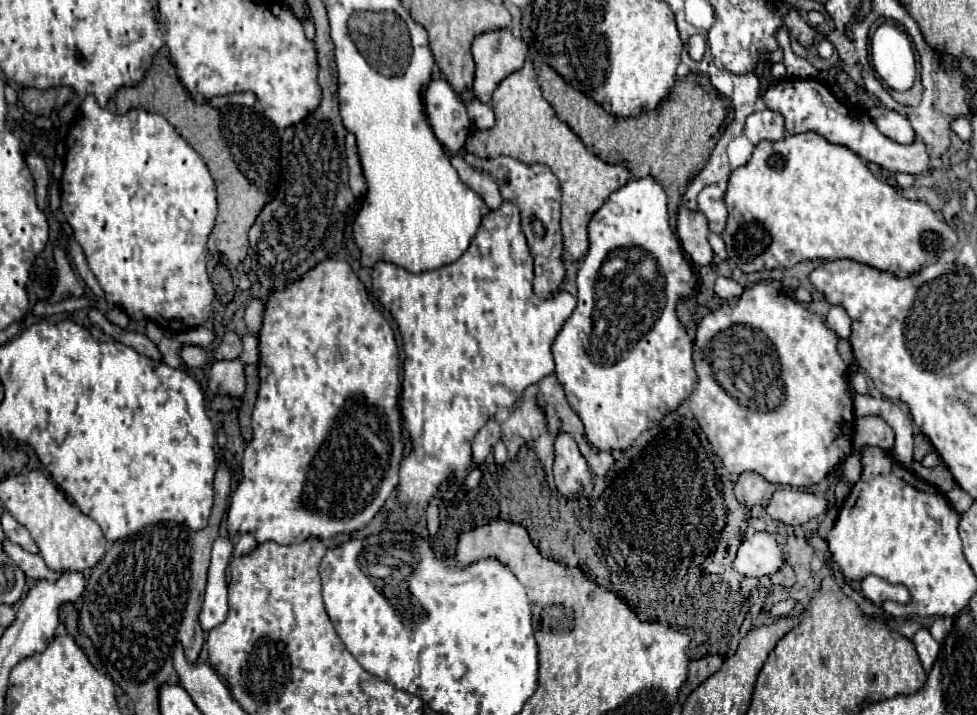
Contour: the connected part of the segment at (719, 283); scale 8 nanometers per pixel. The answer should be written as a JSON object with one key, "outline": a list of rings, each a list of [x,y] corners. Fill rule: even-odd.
{"outline":[[[718,277],[716,283],[714,283],[714,293],[720,297],[720,299],[732,299],[732,297],[738,297],[742,293],[742,287],[738,283],[734,283],[732,279],[726,279],[726,277]]]}

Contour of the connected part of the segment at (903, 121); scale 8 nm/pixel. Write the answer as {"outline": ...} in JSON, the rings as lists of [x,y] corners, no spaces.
{"outline":[[[882,105],[874,107],[872,121],[880,129],[880,133],[884,133],[886,137],[890,137],[896,143],[912,143],[914,141],[914,129],[912,129],[910,121],[906,119],[906,115],[900,115],[898,111],[886,109]]]}

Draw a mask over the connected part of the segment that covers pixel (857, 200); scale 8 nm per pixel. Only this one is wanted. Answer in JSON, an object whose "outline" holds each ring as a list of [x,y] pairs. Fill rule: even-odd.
{"outline":[[[812,131],[788,135],[788,137],[780,139],[780,141],[762,141],[762,143],[758,143],[754,147],[754,151],[752,151],[750,161],[744,167],[734,169],[734,173],[730,175],[728,191],[724,195],[724,201],[726,201],[726,207],[728,207],[728,223],[726,223],[724,231],[722,231],[722,239],[726,243],[728,259],[744,273],[764,271],[764,269],[786,269],[786,267],[792,267],[792,265],[796,265],[800,261],[810,261],[810,259],[830,259],[830,261],[834,261],[834,259],[852,259],[852,261],[876,267],[880,271],[888,271],[888,273],[894,273],[898,277],[906,277],[906,275],[912,275],[914,271],[918,271],[926,261],[934,263],[938,259],[940,251],[952,249],[954,243],[956,243],[956,233],[942,219],[938,219],[938,215],[926,203],[910,201],[910,199],[902,197],[886,181],[876,179],[870,173],[870,169],[866,167],[866,163],[854,151],[850,151],[848,147],[842,147],[842,145],[834,145],[834,143],[826,141],[824,137],[812,133]]]}

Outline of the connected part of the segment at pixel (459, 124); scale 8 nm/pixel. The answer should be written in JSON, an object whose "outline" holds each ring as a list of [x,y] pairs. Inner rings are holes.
{"outline":[[[438,79],[428,85],[424,95],[424,109],[438,141],[454,153],[462,149],[472,123],[462,99],[454,93],[448,81]]]}

